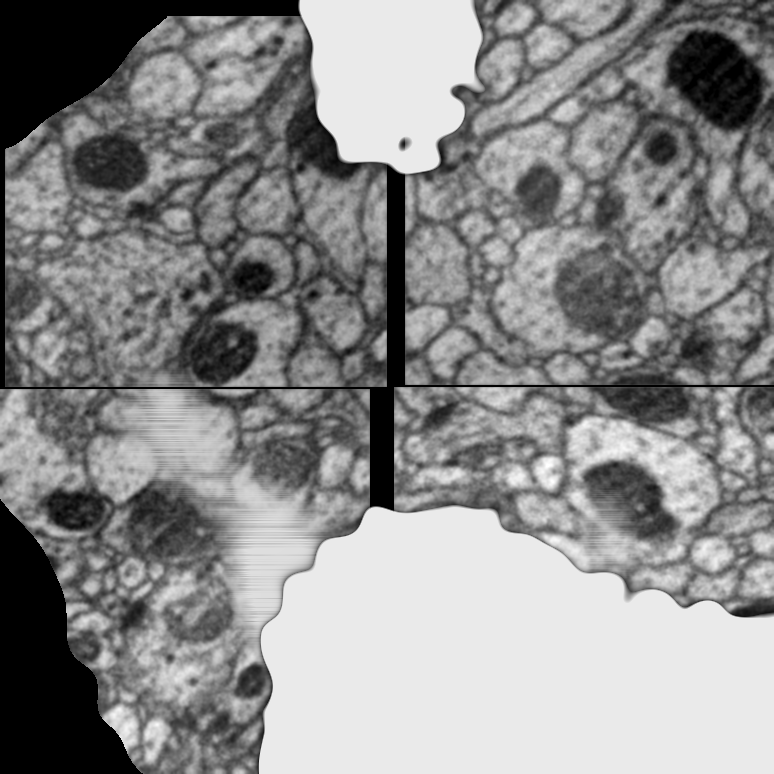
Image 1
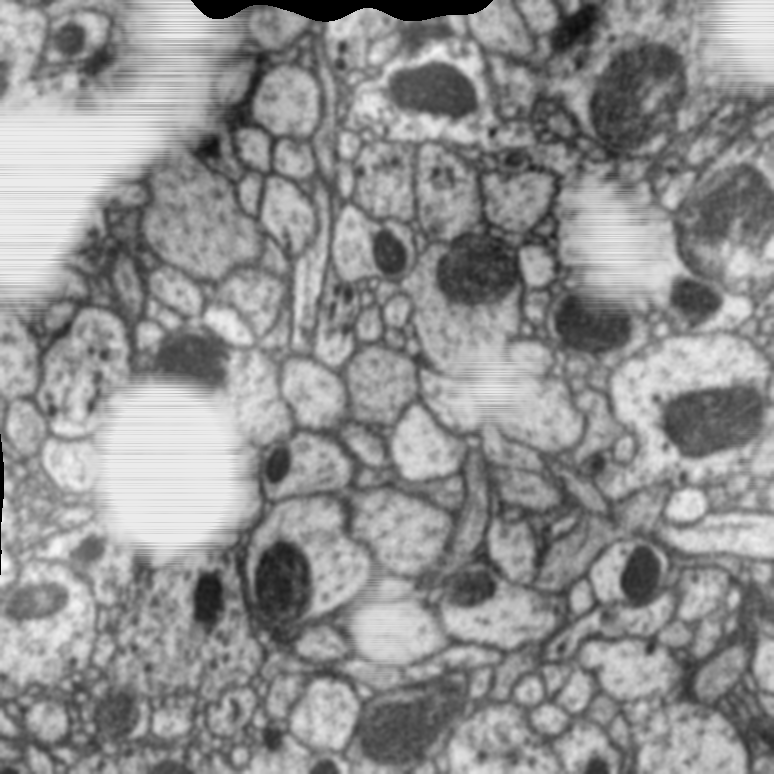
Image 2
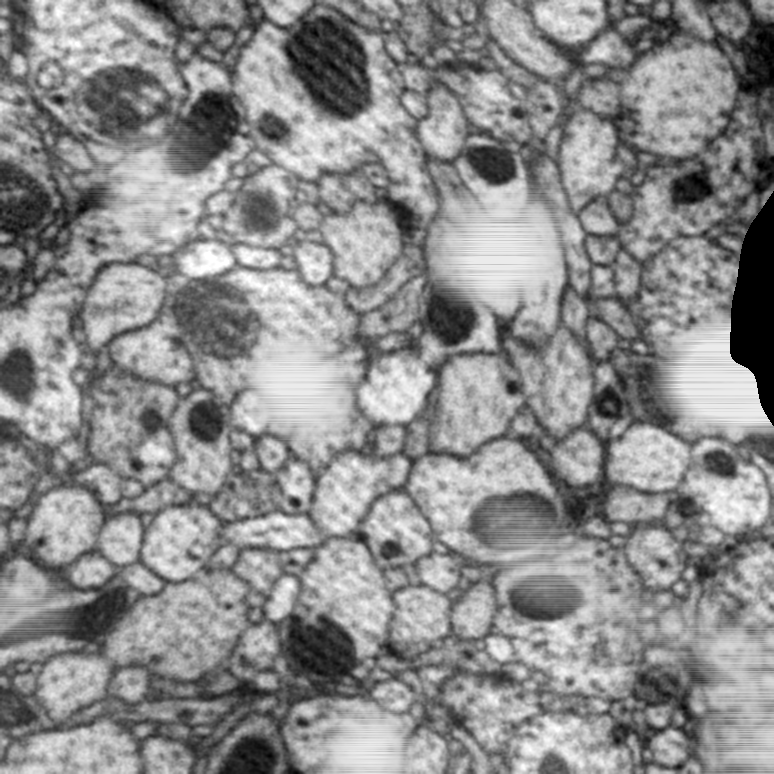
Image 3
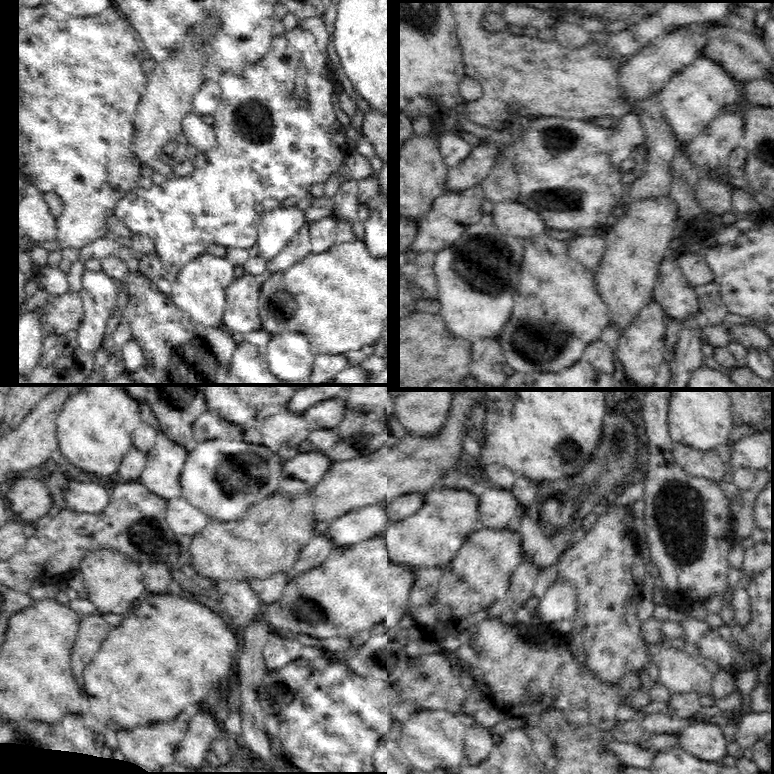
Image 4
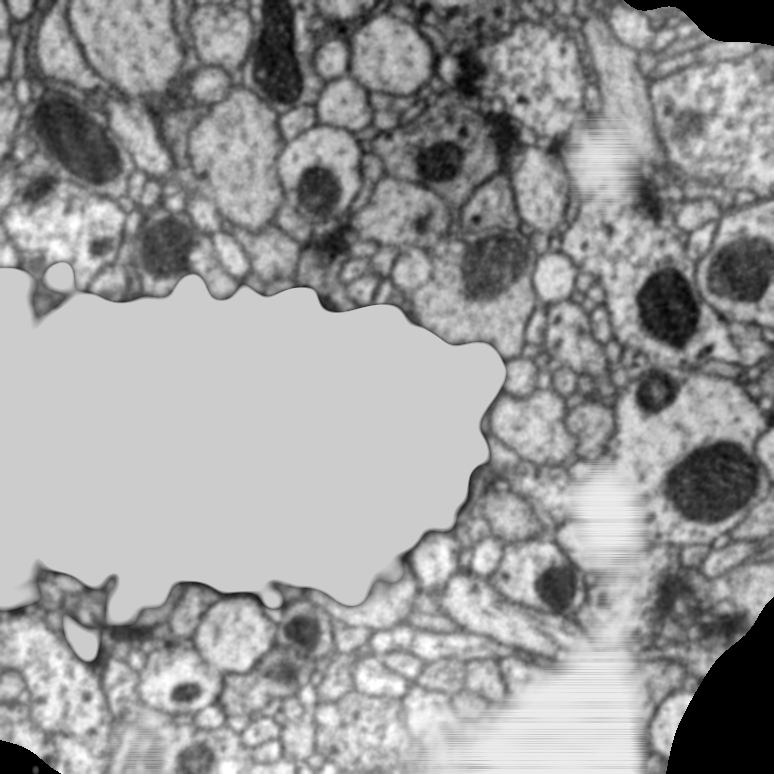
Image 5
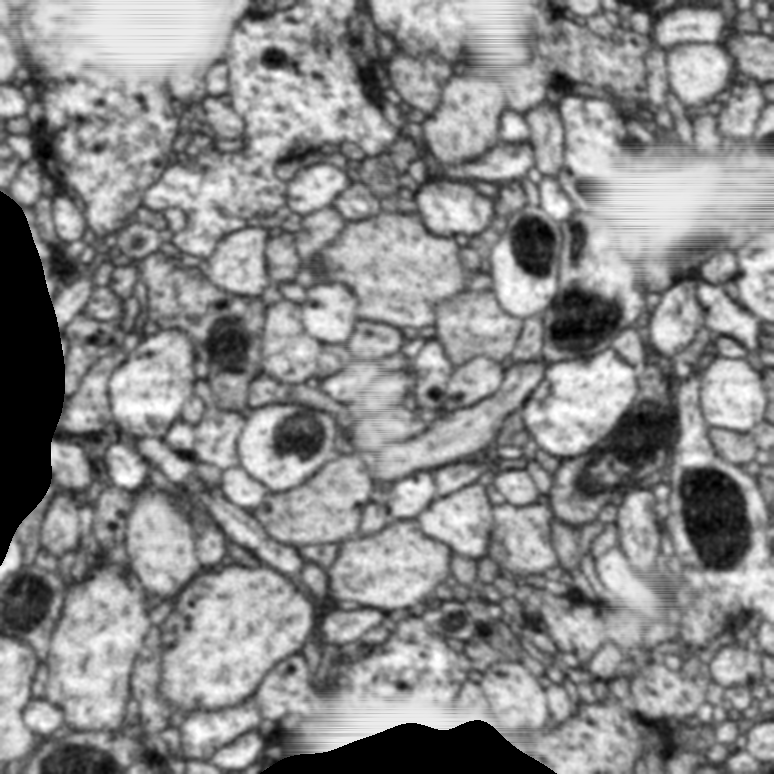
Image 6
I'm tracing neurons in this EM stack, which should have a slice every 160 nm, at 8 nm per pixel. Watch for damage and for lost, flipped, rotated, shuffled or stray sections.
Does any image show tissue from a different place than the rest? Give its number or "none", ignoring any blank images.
none

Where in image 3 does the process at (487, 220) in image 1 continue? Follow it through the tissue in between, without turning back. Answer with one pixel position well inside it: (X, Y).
(274, 453)

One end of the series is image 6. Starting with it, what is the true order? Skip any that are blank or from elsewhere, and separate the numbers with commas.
6, 4, 5, 3, 2, 1

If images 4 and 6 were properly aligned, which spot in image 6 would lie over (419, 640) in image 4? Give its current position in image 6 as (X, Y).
(478, 602)

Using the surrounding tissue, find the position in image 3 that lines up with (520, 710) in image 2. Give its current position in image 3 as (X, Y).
(619, 283)

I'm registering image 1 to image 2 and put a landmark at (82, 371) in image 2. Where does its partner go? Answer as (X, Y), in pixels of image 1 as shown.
(252, 40)

